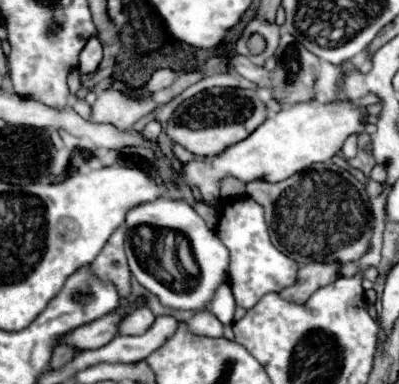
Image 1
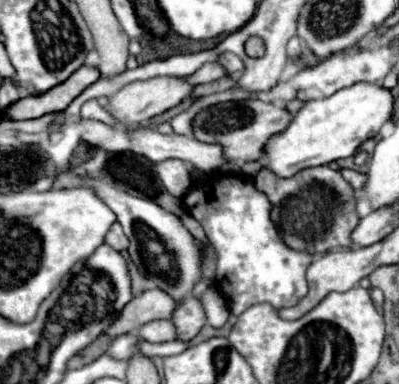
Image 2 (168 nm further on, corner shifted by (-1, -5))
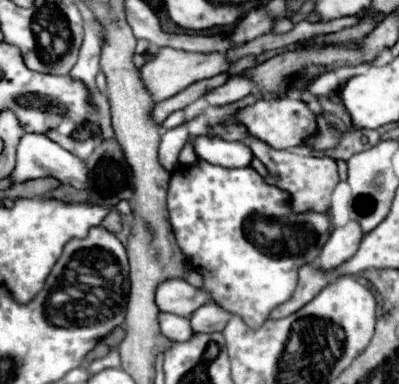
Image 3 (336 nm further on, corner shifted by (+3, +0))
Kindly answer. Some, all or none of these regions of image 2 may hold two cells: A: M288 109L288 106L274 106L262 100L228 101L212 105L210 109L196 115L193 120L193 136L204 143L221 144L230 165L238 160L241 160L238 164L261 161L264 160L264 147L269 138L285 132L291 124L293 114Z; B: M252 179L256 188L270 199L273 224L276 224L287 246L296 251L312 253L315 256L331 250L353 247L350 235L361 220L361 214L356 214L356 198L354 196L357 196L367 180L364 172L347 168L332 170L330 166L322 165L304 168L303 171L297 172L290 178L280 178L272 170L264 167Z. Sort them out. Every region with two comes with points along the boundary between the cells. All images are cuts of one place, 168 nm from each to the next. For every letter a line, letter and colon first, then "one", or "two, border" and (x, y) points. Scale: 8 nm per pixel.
A: one
B: two, border (340, 170), (341, 176), (357, 192)

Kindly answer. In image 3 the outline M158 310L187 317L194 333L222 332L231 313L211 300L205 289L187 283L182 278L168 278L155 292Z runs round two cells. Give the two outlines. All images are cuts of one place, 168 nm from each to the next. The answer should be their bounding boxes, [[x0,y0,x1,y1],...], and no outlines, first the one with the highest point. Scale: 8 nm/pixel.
[[155,278,211,317],[189,300,231,333]]

